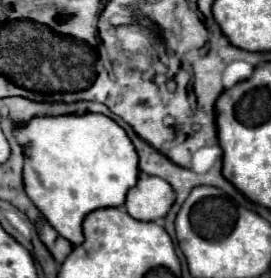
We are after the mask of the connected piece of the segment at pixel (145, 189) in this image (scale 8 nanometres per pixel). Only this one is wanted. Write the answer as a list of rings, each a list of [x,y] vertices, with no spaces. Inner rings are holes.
[[[140,173],[138,183],[128,191],[124,207],[138,221],[158,221],[166,217],[174,199],[172,187],[162,177]]]

